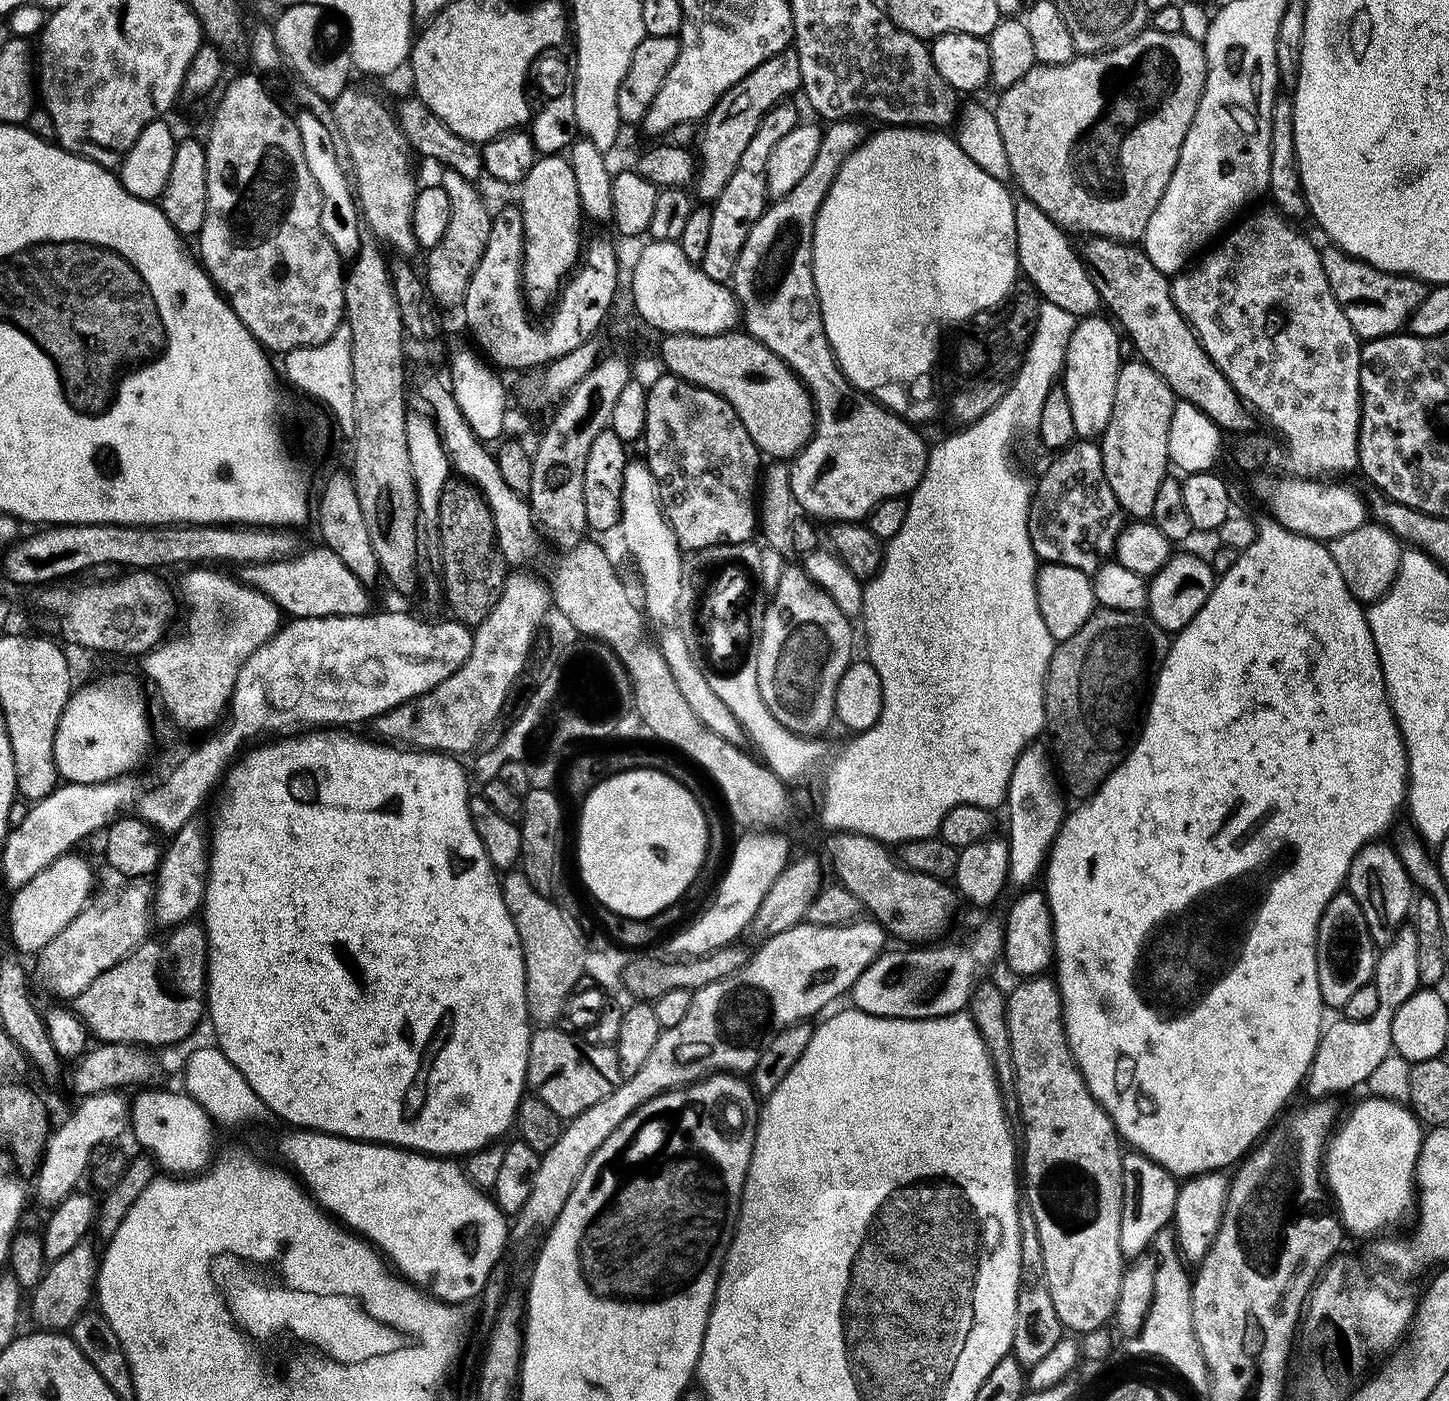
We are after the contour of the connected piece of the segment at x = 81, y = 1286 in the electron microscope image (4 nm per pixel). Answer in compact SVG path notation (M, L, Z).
M85 1238L81 1244L74 1246L62 1258L51 1261L45 1267L44 1276L36 1288L31 1289L32 1316L36 1319L35 1327L50 1332L64 1332L71 1329L82 1313L93 1303L98 1271L98 1248L91 1244L91 1239Z

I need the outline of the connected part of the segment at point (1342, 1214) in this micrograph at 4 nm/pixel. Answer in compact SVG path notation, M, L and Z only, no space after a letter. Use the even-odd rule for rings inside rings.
M1367 1098L1348 1112L1348 1117L1339 1121L1334 1134L1329 1135L1322 1157L1322 1176L1326 1181L1334 1211L1340 1218L1340 1226L1349 1237L1368 1236L1376 1238L1391 1224L1396 1224L1408 1211L1413 1211L1417 1195L1416 1163L1420 1157L1420 1144L1425 1133L1411 1107L1395 1100Z

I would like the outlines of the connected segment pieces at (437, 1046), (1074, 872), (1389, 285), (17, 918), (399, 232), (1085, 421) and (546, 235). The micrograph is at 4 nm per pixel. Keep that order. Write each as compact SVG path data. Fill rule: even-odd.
M308 730L303 734L285 735L273 739L273 744L264 744L261 748L249 747L228 768L222 780L225 788L224 797L216 808L216 821L210 824L210 847L208 849L208 881L204 891L202 905L202 927L208 933L208 987L206 989L206 1016L212 1019L212 1028L216 1031L215 1043L222 1054L250 1082L254 1094L258 1094L265 1109L276 1116L281 1116L286 1123L296 1130L326 1132L329 1136L344 1136L347 1140L371 1140L377 1144L392 1144L395 1148L410 1148L413 1152L427 1152L429 1156L446 1156L449 1158L467 1158L480 1148L499 1141L504 1131L513 1127L516 1111L526 1095L528 1078L528 1037L530 1021L526 1006L526 986L524 985L524 955L510 918L506 910L504 895L500 889L501 877L492 867L482 846L482 838L474 830L470 818L468 801L469 773L459 764L455 755L447 752L422 752L409 750L403 746L393 746L375 739L363 740L360 736L351 736L348 730Z
M1261 523L1257 527L1254 542L1250 542L1250 546L1237 555L1234 566L1230 566L1230 570L1219 573L1214 590L1210 594L1210 598L1206 598L1202 610L1198 610L1198 614L1194 614L1194 618L1182 631L1175 633L1164 659L1164 669L1160 671L1160 676L1156 679L1156 689L1152 692L1151 700L1148 701L1148 717L1144 719L1144 728L1140 732L1139 740L1130 749L1125 760L1100 783L1095 794L1087 797L1083 802L1077 803L1080 805L1073 812L1071 809L1065 815L1048 851L1046 867L1042 872L1042 881L1044 880L1042 891L1048 897L1054 926L1054 942L1056 943L1054 968L1055 971L1060 971L1058 987L1060 1001L1064 1007L1064 1029L1076 1063L1079 1064L1085 1077L1091 1078L1094 1084L1094 1079L1096 1079L1095 1087L1097 1089L1108 1087L1104 1092L1105 1097L1103 1096L1105 1101L1112 1100L1116 1096L1116 1101L1110 1104L1110 1115L1116 1131L1120 1134L1121 1141L1144 1156L1149 1156L1177 1178L1189 1178L1202 1175L1204 1172L1224 1170L1227 1169L1227 1164L1235 1165L1237 1162L1243 1161L1244 1157L1252 1152L1257 1141L1273 1127L1277 1117L1285 1111L1284 1103L1295 1094L1296 1087L1299 1089L1305 1083L1315 1057L1316 1047L1319 1045L1321 1032L1326 1027L1326 1019L1324 1020L1326 1005L1318 990L1318 962L1316 961L1316 935L1318 934L1318 922L1322 918L1322 910L1326 910L1326 902L1330 902L1332 895L1345 887L1354 854L1358 854L1358 850L1362 850L1362 846L1371 844L1373 840L1379 840L1385 835L1383 832L1391 826L1396 811L1405 807L1408 794L1408 755L1404 749L1404 739L1398 730L1398 722L1394 718L1388 701L1386 682L1382 674L1378 650L1374 646L1374 638L1370 634L1365 605L1354 599L1346 582L1342 582L1342 573L1338 570L1338 566L1334 566L1334 558L1330 558L1327 543L1286 530L1278 523L1267 523Z
M1328 246L1328 249L1325 247L1320 257L1322 258L1322 270L1326 270L1326 282L1330 282L1330 290L1342 314L1346 314L1350 326L1364 342L1399 333L1430 291L1429 285L1416 279L1415 276L1397 276L1395 272L1383 272L1370 266L1364 260L1355 256L1347 256L1344 251L1335 246Z
M76 855L59 856L57 860L50 862L50 866L46 866L41 872L34 874L34 878L30 878L30 882L26 882L11 893L12 901L8 904L8 932L12 935L12 944L17 948L13 949L17 953L40 953L46 946L46 942L50 942L50 938L62 934L62 930L66 930L66 926L70 926L74 917L89 903L88 895L92 892L92 864L86 857Z
M355 86L342 90L342 94L331 101L331 105L337 129L345 139L352 159L350 172L354 177L354 192L358 197L363 223L368 223L369 230L374 234L372 236L381 245L389 244L397 248L396 252L400 254L417 251L412 215L418 183L412 177L413 153L400 128L397 113L393 109L391 112L374 93Z
M1095 314L1077 319L1076 329L1070 334L1064 355L1062 387L1066 390L1066 398L1070 398L1070 415L1074 418L1074 430L1080 438L1103 436L1114 410L1114 390L1118 386L1122 363L1122 336L1111 319L1103 320L1102 317Z
M564 154L559 156L537 155L534 166L530 166L530 174L526 174L524 181L518 185L518 192L520 192L518 207L522 214L522 226L524 227L524 265L520 271L524 299L533 309L544 307L547 309L550 301L557 295L558 289L565 283L569 273L577 267L582 256L582 240L580 244L578 232L582 213L578 198L578 182L574 179L571 159Z

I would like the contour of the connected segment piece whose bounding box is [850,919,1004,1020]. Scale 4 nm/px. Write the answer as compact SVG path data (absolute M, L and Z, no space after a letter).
M999 919L986 920L960 942L944 943L882 952L855 980L850 990L851 1005L875 1017L903 1020L930 1020L961 1013L969 1005L984 972L1003 957L1003 923Z

